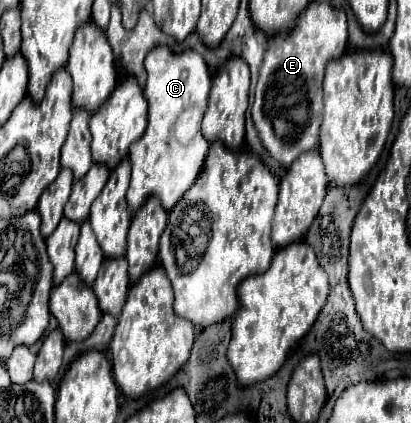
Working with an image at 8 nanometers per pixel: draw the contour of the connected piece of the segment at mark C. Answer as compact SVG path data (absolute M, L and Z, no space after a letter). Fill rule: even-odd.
M154 47L144 67L148 71L144 87L148 99L148 127L144 135L130 145L132 181L126 199L130 209L136 211L144 203L144 197L156 195L170 211L200 175L208 153L208 141L200 133L200 121L208 107L210 71L196 51L174 53L168 47Z

